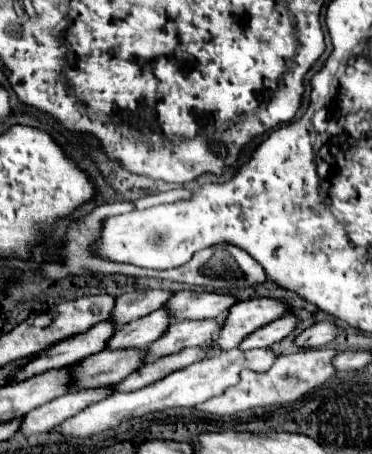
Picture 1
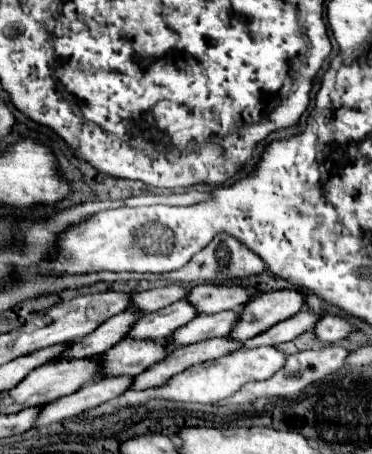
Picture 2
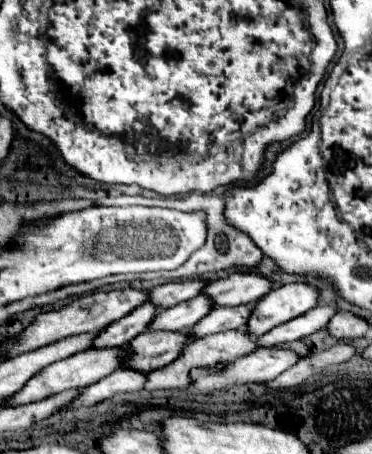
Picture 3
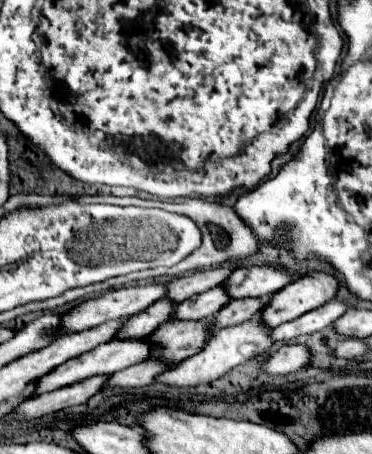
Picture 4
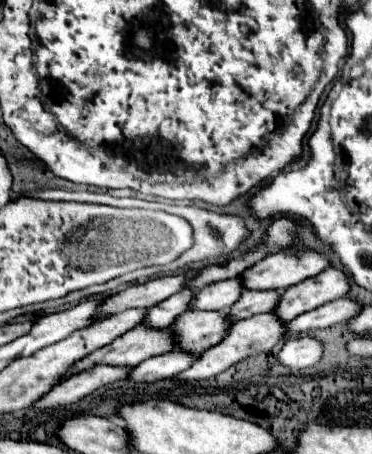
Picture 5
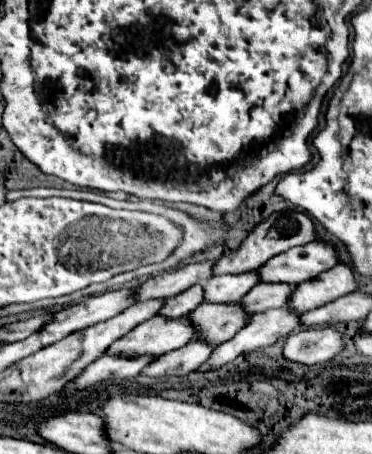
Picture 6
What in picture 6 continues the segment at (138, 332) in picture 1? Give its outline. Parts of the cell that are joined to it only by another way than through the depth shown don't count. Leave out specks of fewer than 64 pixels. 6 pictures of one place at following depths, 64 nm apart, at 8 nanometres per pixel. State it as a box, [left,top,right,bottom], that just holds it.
[202,270,260,304]

